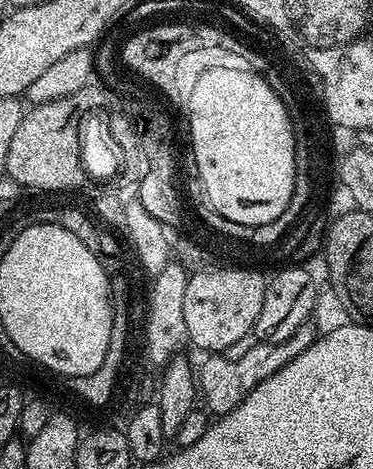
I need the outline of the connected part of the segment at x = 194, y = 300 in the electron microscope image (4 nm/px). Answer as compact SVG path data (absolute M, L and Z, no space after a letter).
M254 268L252 275L215 275L203 272L189 276L182 312L186 315L188 340L193 346L196 344L198 348L205 349L205 354L220 355L255 330L258 311L262 311L266 284L266 277L261 273L259 268Z

